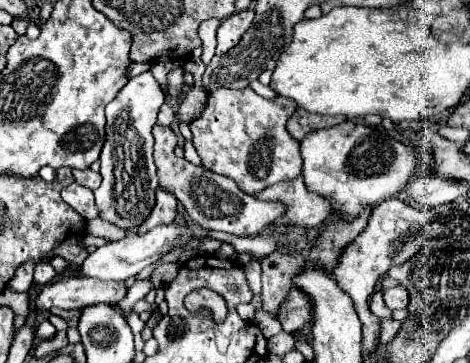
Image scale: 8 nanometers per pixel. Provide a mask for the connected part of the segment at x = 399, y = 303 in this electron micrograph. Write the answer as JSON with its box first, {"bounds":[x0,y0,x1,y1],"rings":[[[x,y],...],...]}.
{"bounds":[383,285,409,309],"rings":[[[397,285],[393,289],[383,291],[383,299],[389,309],[405,309],[409,305],[409,293],[403,285]]]}

